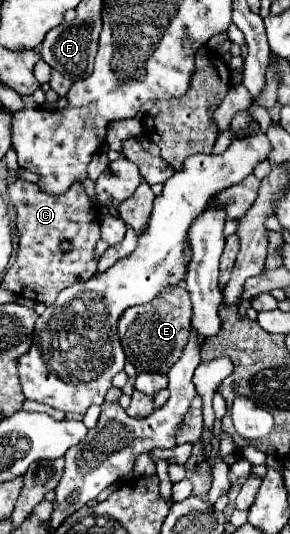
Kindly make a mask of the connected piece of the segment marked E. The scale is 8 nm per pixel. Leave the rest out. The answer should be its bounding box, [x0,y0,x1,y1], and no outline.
[119,287,191,375]

